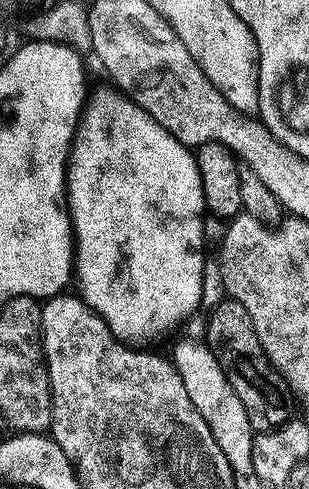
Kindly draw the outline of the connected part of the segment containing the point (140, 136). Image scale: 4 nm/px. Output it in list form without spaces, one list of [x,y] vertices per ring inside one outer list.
[[[107,86],[107,88],[98,88],[89,93],[88,99],[82,109],[82,115],[78,121],[78,127],[74,129],[74,142],[70,146],[70,159],[66,166],[66,191],[68,193],[68,207],[70,209],[70,219],[72,221],[72,231],[76,241],[76,284],[78,280],[77,291],[80,293],[83,300],[86,301],[86,305],[94,311],[94,313],[100,317],[100,319],[107,324],[110,328],[110,333],[113,336],[123,342],[138,342],[134,340],[154,340],[157,336],[162,336],[165,332],[173,330],[177,324],[182,324],[194,311],[199,311],[202,303],[202,275],[207,271],[208,264],[206,264],[206,256],[202,253],[202,239],[206,236],[206,228],[202,225],[202,216],[207,215],[206,211],[206,199],[204,198],[204,190],[202,189],[202,183],[200,182],[200,170],[198,169],[197,155],[186,145],[181,144],[180,141],[175,138],[168,130],[164,130],[164,126],[160,126],[160,122],[156,122],[156,118],[152,118],[152,114],[148,114],[148,110],[144,110],[137,102],[130,99],[124,92],[118,91],[113,86]]]

